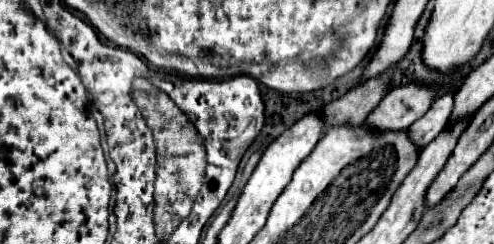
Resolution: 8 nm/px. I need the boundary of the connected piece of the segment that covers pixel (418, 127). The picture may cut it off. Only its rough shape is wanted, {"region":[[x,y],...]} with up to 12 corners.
{"region":[[453,91],[433,101],[427,115],[409,129],[409,139],[421,149],[447,125]]}

